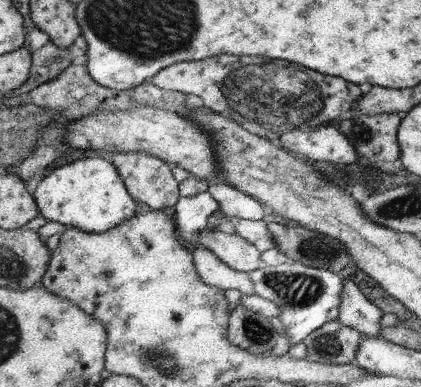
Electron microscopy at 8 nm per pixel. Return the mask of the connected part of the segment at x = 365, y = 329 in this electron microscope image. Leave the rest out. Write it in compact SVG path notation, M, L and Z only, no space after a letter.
M349 278L341 282L339 300L341 302L339 302L337 322L341 322L351 330L361 332L363 338L375 338L381 332L379 318L383 312L379 312L379 308L373 306Z

